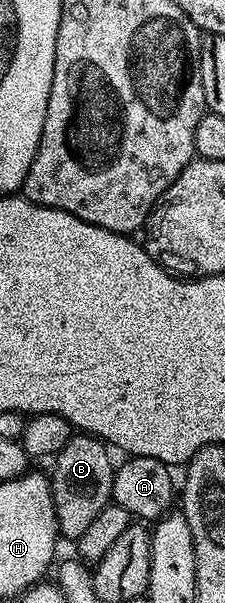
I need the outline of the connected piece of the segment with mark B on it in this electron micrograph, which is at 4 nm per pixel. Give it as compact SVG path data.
M76 433L65 444L65 448L61 448L61 452L55 455L53 465L55 467L49 470L51 479L51 494L53 496L53 504L55 505L55 519L59 525L58 533L63 534L72 540L78 540L83 537L83 533L89 528L89 524L93 524L93 520L97 520L97 516L101 516L101 512L112 501L111 485L115 479L115 470L113 462L111 466L111 458L109 455L109 447L107 443L100 438L96 438L94 434Z

